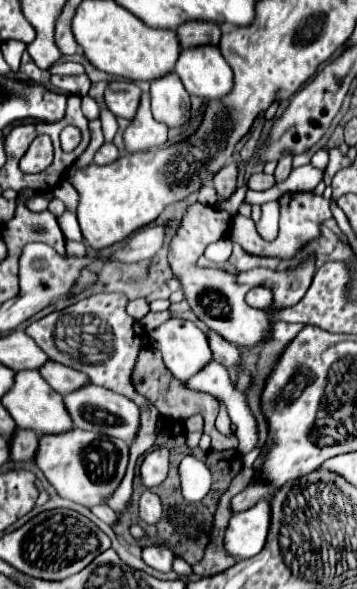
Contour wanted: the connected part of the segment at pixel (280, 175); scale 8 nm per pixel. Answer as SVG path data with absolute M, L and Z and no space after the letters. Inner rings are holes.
M289 154L287 158L279 160L279 164L275 168L275 180L277 182L283 182L289 176L289 172L291 172L291 158L293 158L293 154Z

